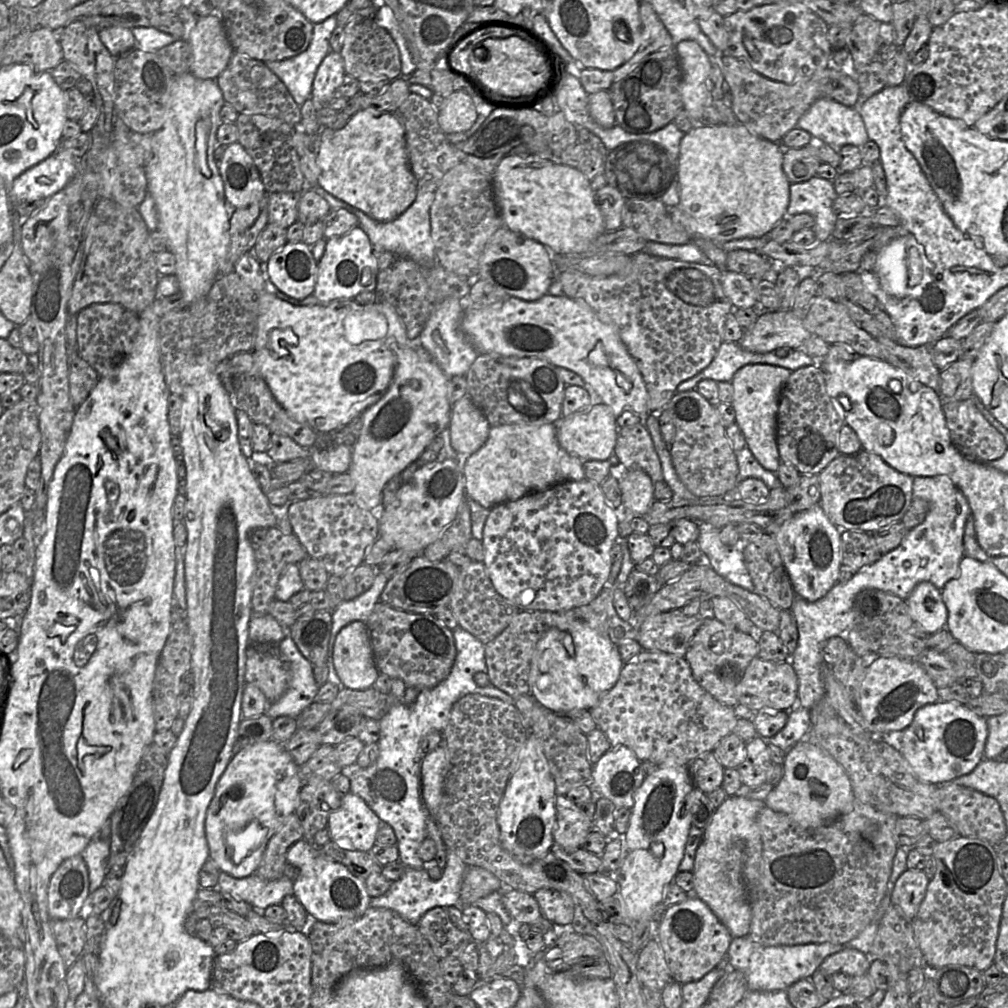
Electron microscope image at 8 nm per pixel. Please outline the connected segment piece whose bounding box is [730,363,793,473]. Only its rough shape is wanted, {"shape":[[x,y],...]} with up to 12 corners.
{"shape":[[749,364],[730,381],[736,424],[767,470],[780,463],[777,413],[793,371]]}

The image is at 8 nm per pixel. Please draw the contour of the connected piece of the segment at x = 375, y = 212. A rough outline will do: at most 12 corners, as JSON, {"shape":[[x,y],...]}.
{"shape":[[395,113],[322,127],[318,186],[390,222],[418,191]]}

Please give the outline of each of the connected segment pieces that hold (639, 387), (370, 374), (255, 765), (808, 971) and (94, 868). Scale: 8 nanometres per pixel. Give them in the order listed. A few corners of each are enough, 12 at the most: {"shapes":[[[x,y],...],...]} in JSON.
{"shapes":[[[582,299],[465,309],[480,354],[577,373],[616,418],[650,414],[618,331]],[[261,262],[252,352],[287,413],[315,432],[378,402],[408,338],[386,302],[293,305]],[[274,740],[233,755],[206,812],[210,859],[255,873],[299,805]],[[887,908],[857,937],[763,946],[732,938],[729,966],[748,990],[786,990],[824,959],[852,948],[869,955]],[[94,840],[80,853],[89,892],[104,884],[110,842]]]}

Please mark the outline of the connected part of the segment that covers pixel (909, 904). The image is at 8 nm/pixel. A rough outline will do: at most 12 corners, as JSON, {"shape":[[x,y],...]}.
{"shape":[[907,869],[895,882],[891,904],[912,920],[929,880]]}

